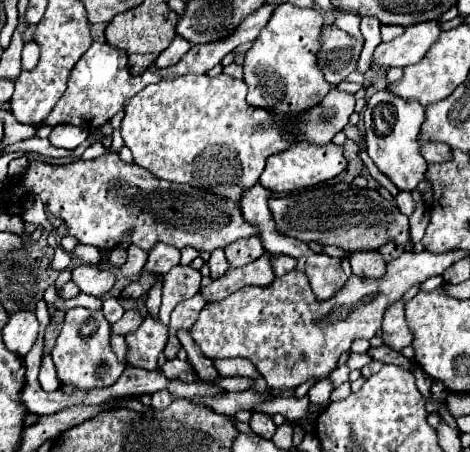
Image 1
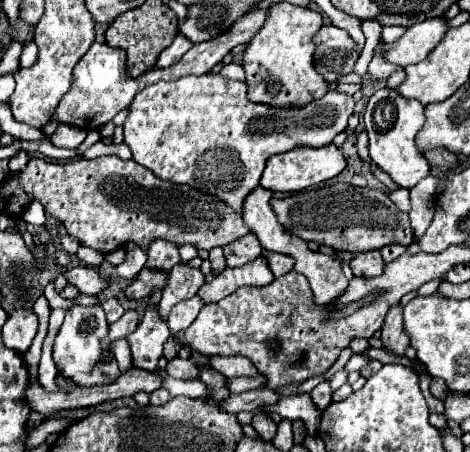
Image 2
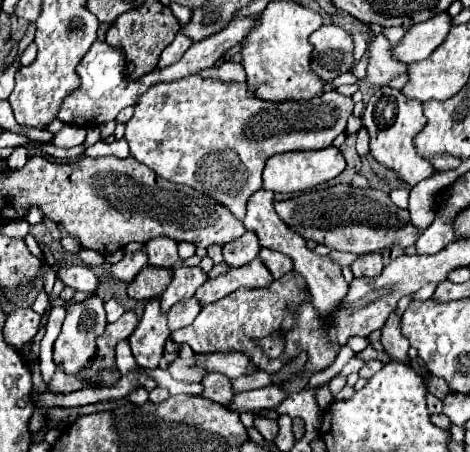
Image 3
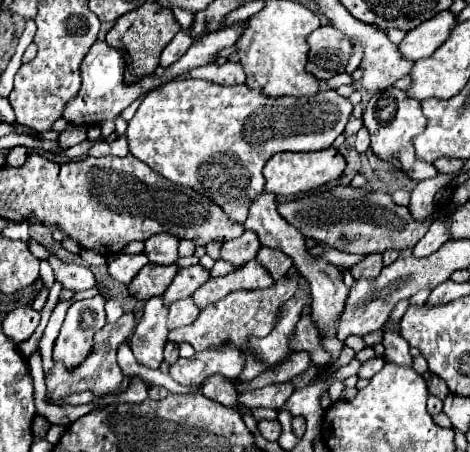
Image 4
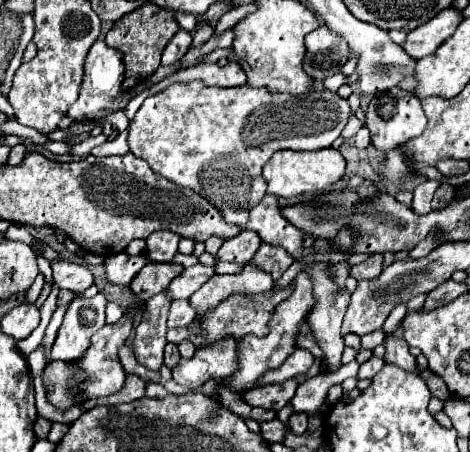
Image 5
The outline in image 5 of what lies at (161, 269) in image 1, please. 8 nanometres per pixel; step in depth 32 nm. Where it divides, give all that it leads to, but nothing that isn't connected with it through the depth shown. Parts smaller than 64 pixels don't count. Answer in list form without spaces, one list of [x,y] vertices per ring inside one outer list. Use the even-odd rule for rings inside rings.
[[[158,230],[146,238],[146,256],[150,262],[172,262],[174,254],[178,252],[178,240],[174,232]]]

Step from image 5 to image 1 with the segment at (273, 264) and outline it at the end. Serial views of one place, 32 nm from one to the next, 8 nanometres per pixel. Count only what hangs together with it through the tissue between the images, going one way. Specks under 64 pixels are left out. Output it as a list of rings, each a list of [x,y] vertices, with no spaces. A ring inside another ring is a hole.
[[[276,256],[274,258],[274,272],[276,276],[284,276],[296,268],[296,258],[292,256]]]

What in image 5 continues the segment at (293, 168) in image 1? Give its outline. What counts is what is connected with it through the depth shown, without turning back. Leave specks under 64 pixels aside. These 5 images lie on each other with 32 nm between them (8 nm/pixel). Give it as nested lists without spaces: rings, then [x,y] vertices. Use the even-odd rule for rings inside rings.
[[[322,148],[316,152],[294,152],[294,150],[280,150],[276,152],[264,166],[262,174],[266,178],[266,192],[276,196],[298,196],[298,194],[314,194],[326,192],[334,182],[338,182],[344,174],[344,158],[334,148]]]

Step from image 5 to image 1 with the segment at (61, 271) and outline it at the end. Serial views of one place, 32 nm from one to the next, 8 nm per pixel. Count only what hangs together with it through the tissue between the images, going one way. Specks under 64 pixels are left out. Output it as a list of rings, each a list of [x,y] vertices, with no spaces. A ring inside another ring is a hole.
[[[82,264],[78,268],[74,268],[72,272],[72,282],[78,284],[78,288],[84,294],[102,298],[106,292],[110,292],[110,288],[116,282],[116,274],[110,272],[108,268],[102,266],[94,266],[94,264]]]

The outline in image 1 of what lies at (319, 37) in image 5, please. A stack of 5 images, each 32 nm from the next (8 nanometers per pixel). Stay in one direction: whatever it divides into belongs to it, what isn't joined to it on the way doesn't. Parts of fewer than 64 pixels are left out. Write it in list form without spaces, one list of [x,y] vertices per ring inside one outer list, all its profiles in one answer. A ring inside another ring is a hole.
[[[324,26],[320,42],[322,48],[318,52],[318,66],[322,68],[326,80],[336,86],[356,70],[364,42],[360,38],[352,38],[336,26]]]

